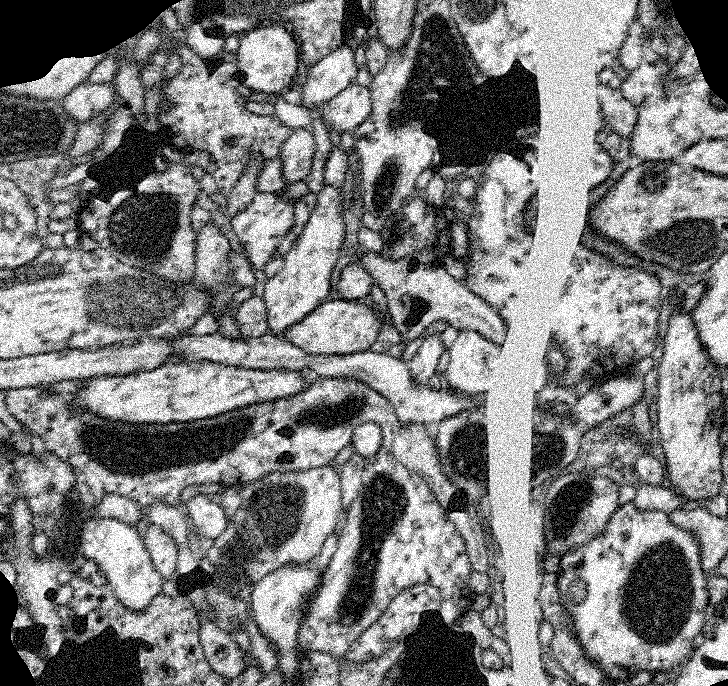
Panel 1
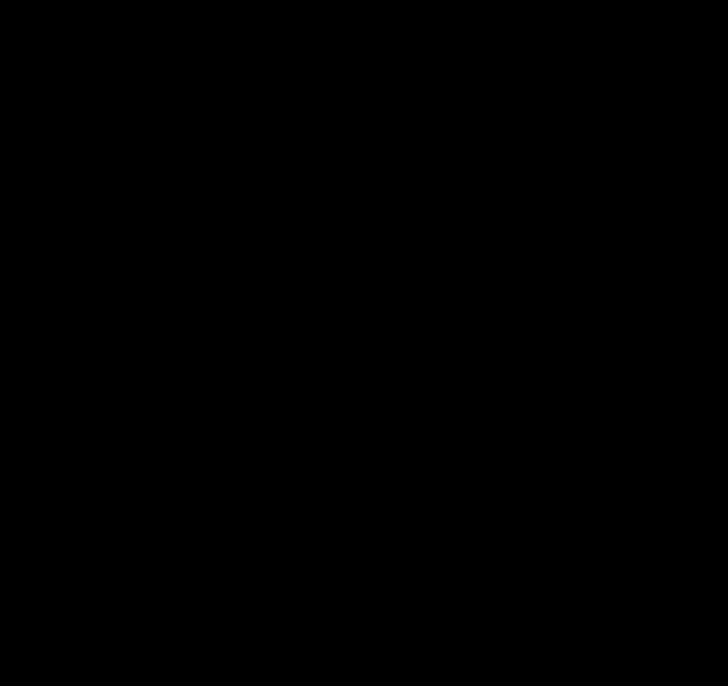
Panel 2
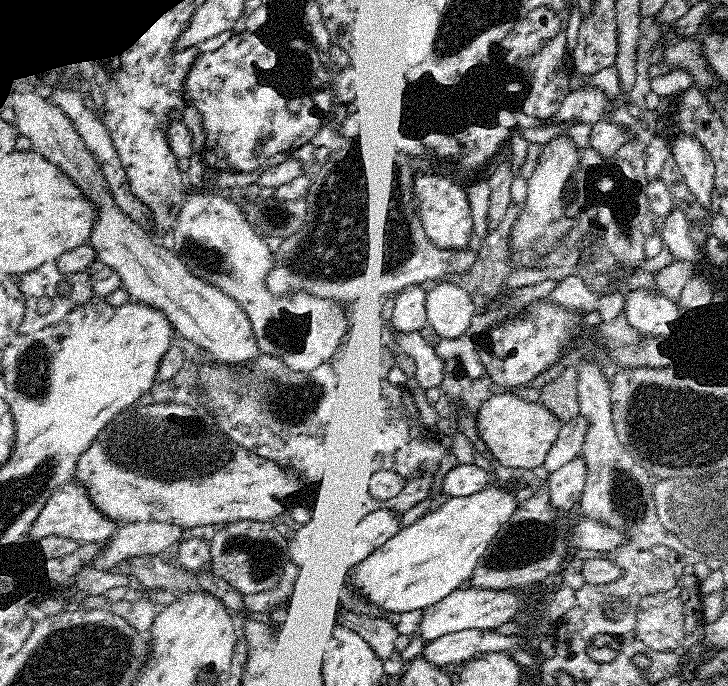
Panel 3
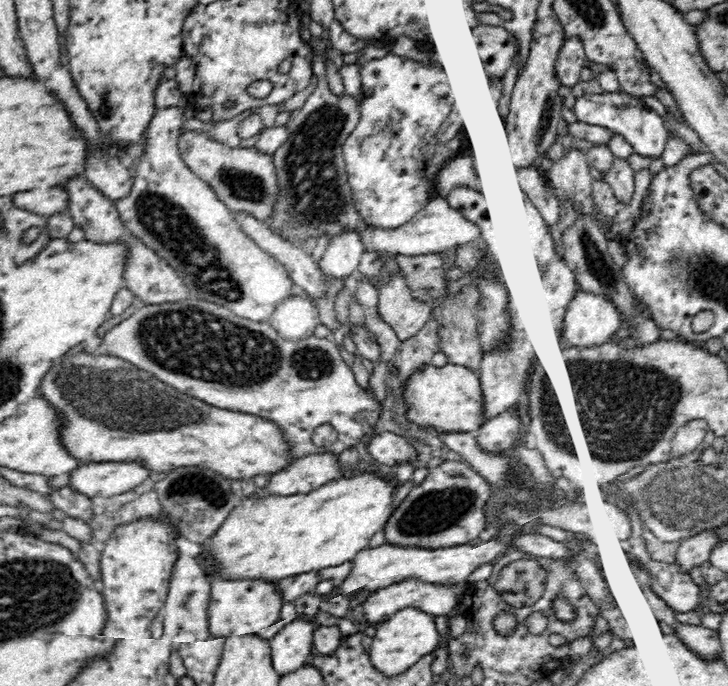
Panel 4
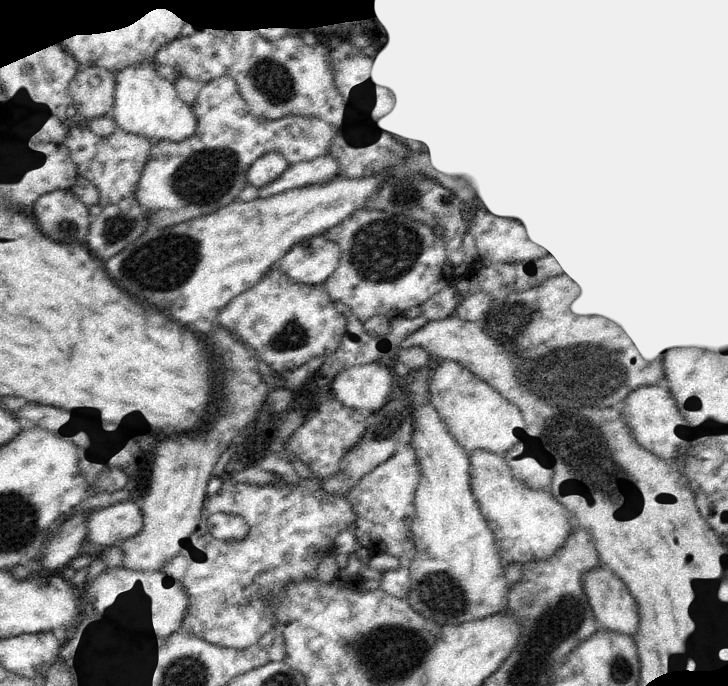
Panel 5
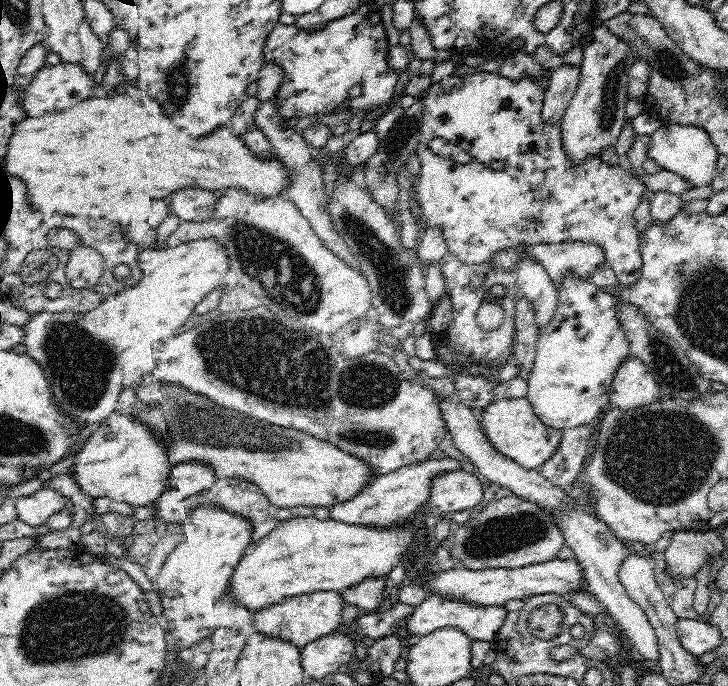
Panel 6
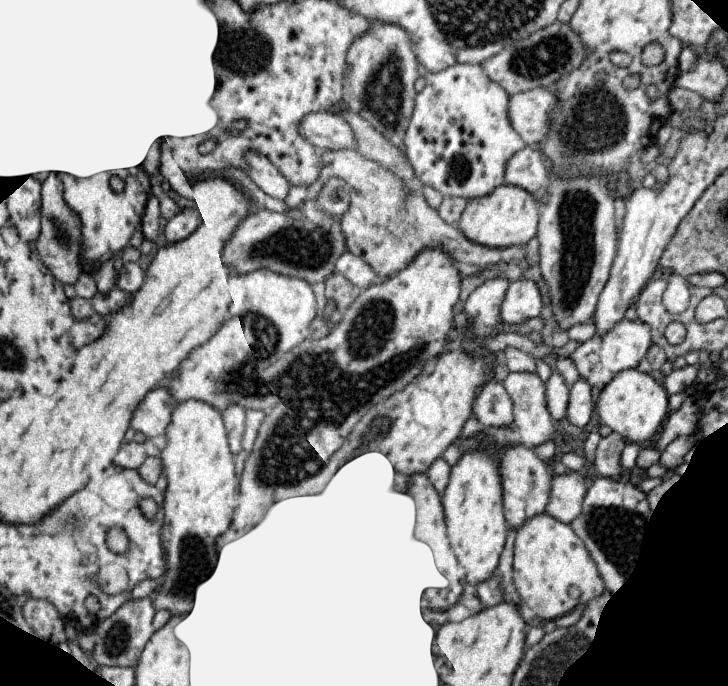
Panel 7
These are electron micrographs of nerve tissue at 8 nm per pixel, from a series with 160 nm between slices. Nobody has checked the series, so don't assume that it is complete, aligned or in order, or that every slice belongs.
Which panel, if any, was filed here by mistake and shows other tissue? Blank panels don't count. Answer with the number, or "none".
5

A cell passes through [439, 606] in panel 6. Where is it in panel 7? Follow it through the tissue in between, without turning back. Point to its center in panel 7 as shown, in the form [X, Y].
[599, 360]

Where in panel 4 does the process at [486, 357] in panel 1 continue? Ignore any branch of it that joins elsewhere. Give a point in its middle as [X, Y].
[170, 210]

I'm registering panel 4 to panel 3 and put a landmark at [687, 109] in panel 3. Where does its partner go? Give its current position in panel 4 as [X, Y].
[645, 100]

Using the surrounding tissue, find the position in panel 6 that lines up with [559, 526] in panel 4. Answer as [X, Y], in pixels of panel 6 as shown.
[576, 569]

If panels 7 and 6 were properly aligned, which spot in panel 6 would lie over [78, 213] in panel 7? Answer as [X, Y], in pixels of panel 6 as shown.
[342, 43]

